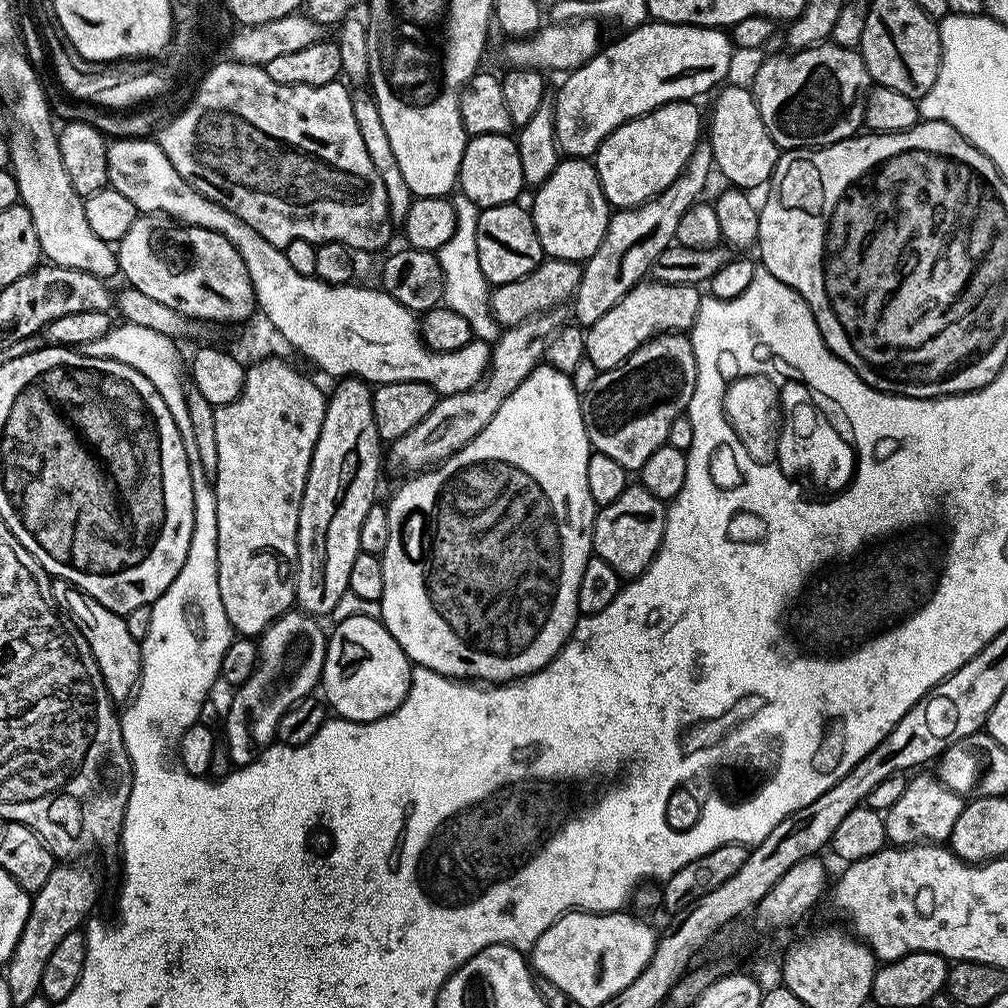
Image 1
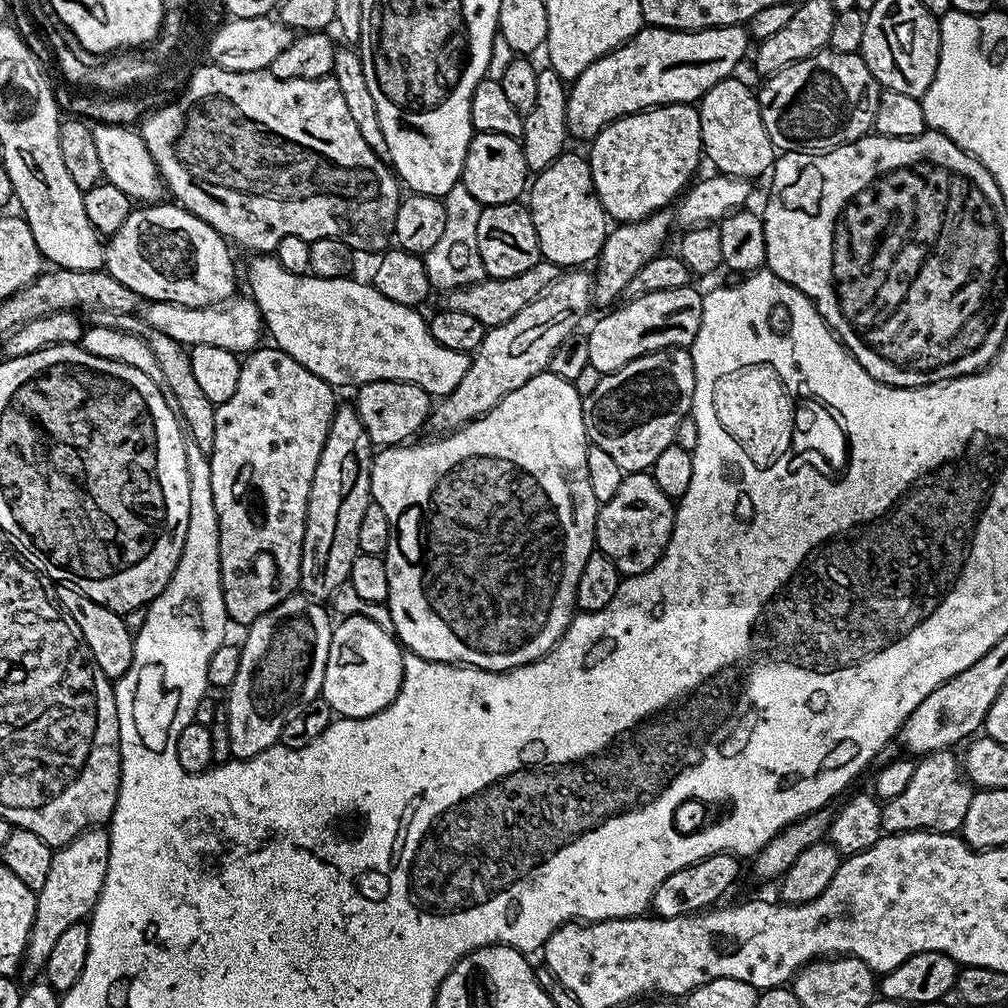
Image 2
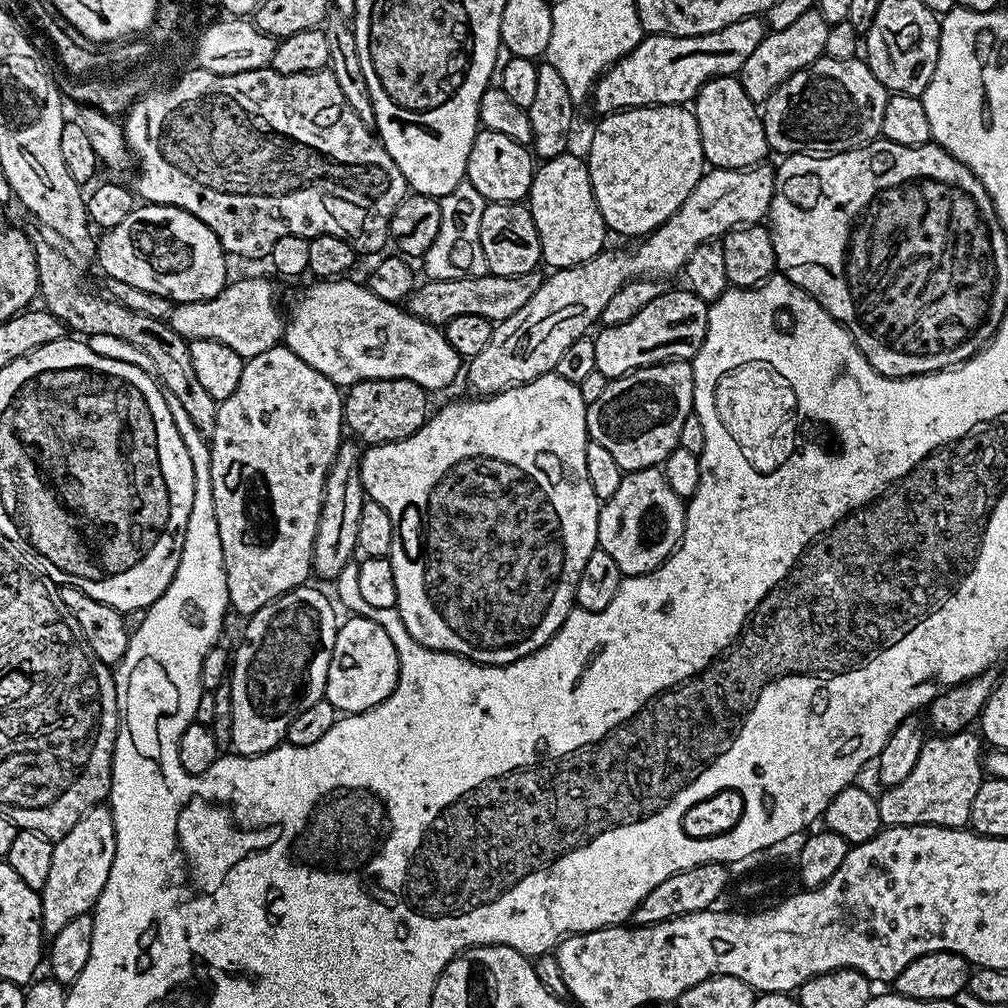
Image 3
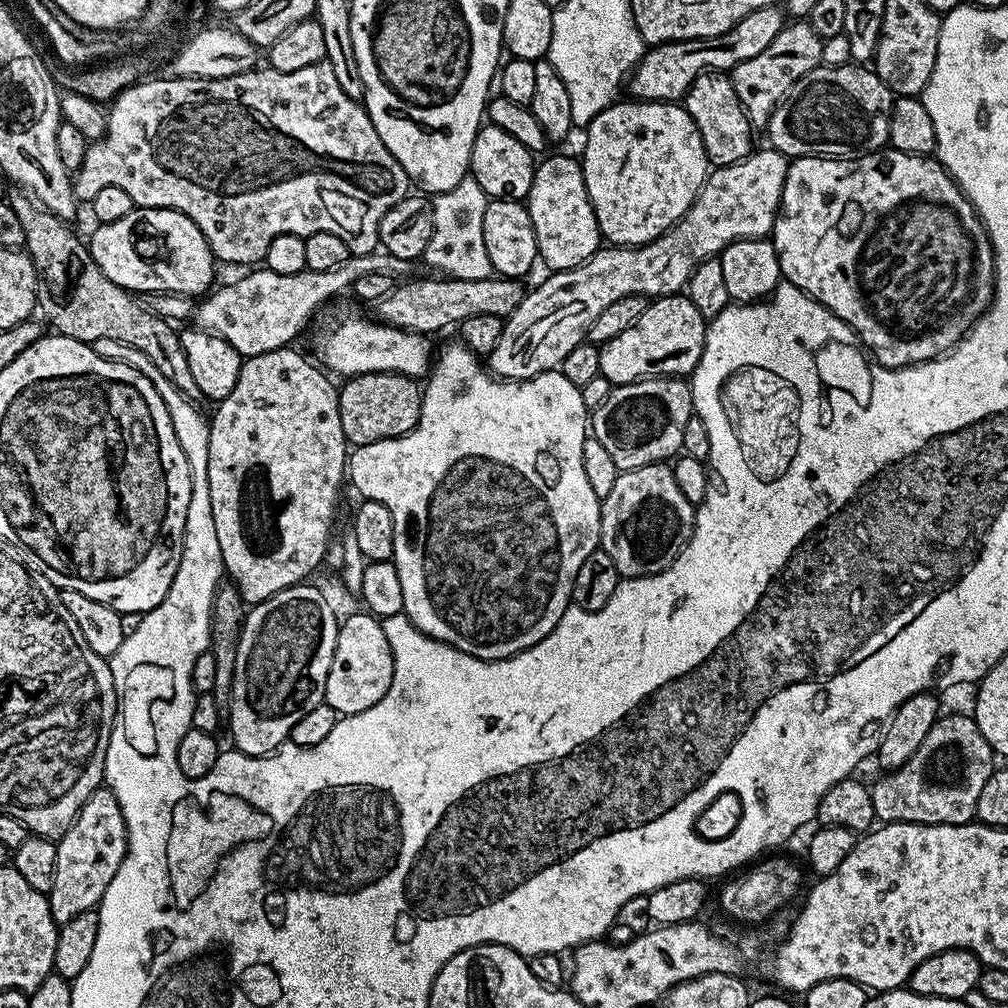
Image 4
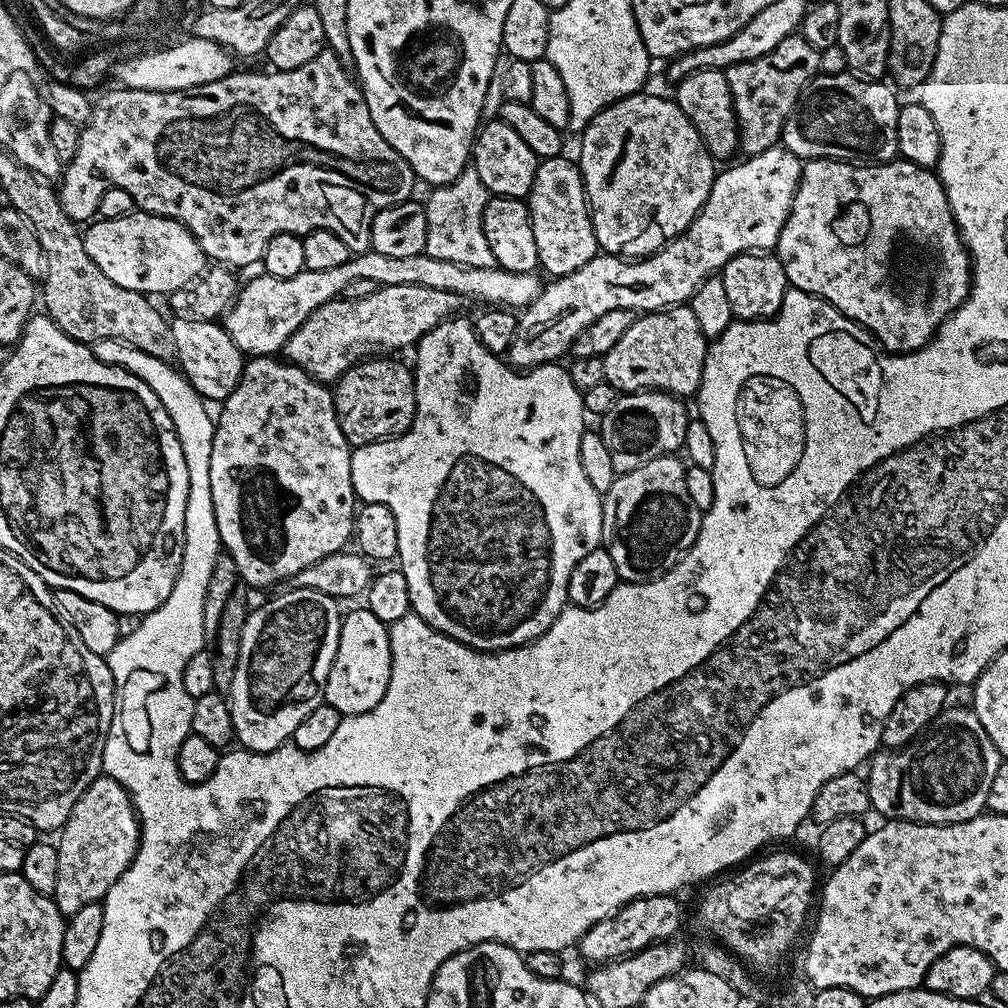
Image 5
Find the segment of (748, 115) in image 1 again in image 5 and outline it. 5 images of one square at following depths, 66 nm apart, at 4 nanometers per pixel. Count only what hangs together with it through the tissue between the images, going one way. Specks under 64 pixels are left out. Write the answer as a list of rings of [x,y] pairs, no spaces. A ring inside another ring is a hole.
[[[700,68],[685,76],[675,85],[675,88],[674,99],[677,106],[682,110],[682,114],[686,114],[686,118],[690,118],[694,130],[698,130],[698,134],[713,160],[717,162],[731,161],[735,157],[732,155],[737,155],[740,146],[740,131],[728,85],[727,71],[719,68]]]

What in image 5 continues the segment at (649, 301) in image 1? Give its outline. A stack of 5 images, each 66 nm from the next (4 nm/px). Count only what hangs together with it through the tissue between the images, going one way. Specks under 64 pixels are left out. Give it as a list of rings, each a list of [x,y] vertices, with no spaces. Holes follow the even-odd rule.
[[[690,306],[664,308],[633,319],[630,330],[614,342],[614,350],[604,357],[607,384],[614,386],[617,393],[625,392],[670,392],[681,398],[695,397],[700,391],[700,379],[709,341],[694,318]]]

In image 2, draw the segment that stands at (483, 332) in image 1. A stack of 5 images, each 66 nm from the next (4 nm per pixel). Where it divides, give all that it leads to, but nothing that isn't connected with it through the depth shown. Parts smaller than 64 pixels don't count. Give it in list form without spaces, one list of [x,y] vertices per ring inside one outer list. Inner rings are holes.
[[[461,182],[455,184],[442,199],[446,206],[446,227],[434,250],[423,253],[423,258],[433,289],[437,293],[447,294],[455,288],[480,283],[486,273],[482,266],[482,254],[478,254],[478,218],[482,211],[478,198],[474,198],[474,194],[470,194],[470,190],[466,190]]]

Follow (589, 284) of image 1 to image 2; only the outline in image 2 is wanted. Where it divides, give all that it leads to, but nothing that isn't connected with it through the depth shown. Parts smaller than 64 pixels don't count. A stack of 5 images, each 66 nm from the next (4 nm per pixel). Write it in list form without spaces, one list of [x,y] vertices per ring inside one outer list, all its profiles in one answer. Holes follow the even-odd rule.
[[[661,210],[641,220],[620,222],[609,231],[607,238],[604,239],[598,263],[595,265],[596,272],[594,271],[592,298],[597,305],[615,305],[619,301],[616,299],[627,293],[630,278],[634,278],[634,274],[638,274],[638,270],[646,266],[646,262],[650,262],[655,256],[665,251],[664,243],[667,242],[668,235],[672,232],[672,224],[674,228],[674,216],[670,213],[671,211]]]

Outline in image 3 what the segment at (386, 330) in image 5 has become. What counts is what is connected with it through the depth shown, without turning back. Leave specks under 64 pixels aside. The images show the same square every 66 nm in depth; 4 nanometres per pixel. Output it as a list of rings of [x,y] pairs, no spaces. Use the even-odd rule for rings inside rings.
[[[539,271],[518,274],[517,276],[467,276],[453,280],[428,280],[421,283],[406,301],[406,308],[418,319],[428,324],[443,326],[450,318],[458,318],[461,314],[478,314],[478,318],[486,318],[499,322],[510,318],[510,314],[518,314],[530,298],[540,289],[542,276]]]

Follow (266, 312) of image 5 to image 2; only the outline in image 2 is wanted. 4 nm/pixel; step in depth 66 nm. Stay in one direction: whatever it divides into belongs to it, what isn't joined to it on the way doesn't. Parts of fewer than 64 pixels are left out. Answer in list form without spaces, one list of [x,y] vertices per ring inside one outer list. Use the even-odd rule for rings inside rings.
[[[236,298],[215,308],[191,308],[174,302],[154,300],[143,305],[142,318],[154,330],[162,330],[162,334],[167,334],[174,338],[174,342],[189,349],[194,346],[222,346],[222,350],[247,354],[261,343],[260,335],[264,336],[266,332],[259,306],[251,298]]]

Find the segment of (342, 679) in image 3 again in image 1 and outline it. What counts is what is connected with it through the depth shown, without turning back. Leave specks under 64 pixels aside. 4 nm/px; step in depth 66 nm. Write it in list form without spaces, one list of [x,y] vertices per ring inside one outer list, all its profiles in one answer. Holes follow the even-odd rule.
[[[353,614],[330,632],[324,650],[322,692],[324,688],[323,699],[337,717],[358,724],[381,720],[402,706],[412,687],[414,665],[377,617]]]

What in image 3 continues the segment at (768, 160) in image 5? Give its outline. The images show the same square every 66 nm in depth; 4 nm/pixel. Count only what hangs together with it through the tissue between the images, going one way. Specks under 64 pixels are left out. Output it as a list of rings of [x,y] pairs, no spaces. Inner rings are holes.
[[[757,166],[754,168],[712,168],[705,171],[703,178],[690,190],[686,202],[678,206],[675,214],[667,220],[660,228],[649,232],[647,236],[639,241],[636,253],[611,252],[605,250],[599,252],[594,258],[582,262],[578,266],[569,268],[557,268],[551,273],[552,277],[545,279],[540,289],[518,310],[518,314],[510,314],[510,318],[499,321],[493,327],[490,334],[490,342],[477,356],[471,357],[466,364],[466,376],[468,372],[468,384],[473,388],[475,395],[480,398],[496,396],[499,392],[505,392],[511,388],[517,388],[523,384],[534,382],[534,378],[549,375],[555,369],[558,358],[562,358],[573,342],[578,338],[589,335],[588,327],[599,321],[602,309],[606,302],[610,302],[611,296],[633,278],[669,278],[683,269],[684,263],[698,250],[698,246],[709,242],[716,242],[723,238],[734,228],[747,226],[749,224],[761,223],[767,217],[768,207],[772,205],[772,190],[774,187],[774,172],[768,166]]]

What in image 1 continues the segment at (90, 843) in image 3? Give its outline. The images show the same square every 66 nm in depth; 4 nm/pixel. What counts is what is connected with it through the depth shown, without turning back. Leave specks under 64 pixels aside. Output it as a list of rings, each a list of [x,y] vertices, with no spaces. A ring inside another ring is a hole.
[[[76,862],[61,863],[32,896],[26,926],[22,926],[14,954],[6,965],[6,979],[13,1005],[30,1002],[30,998],[40,995],[42,970],[46,970],[50,953],[57,948],[58,942],[62,942],[62,938],[66,938],[68,932],[77,931],[89,919],[88,911],[96,904],[96,876],[90,869],[80,866]]]

